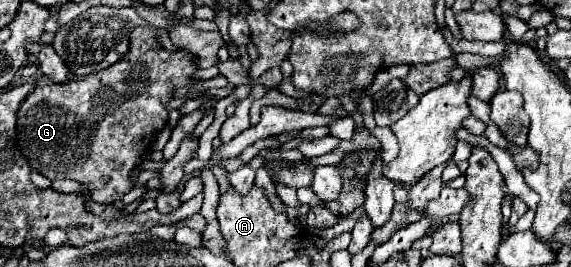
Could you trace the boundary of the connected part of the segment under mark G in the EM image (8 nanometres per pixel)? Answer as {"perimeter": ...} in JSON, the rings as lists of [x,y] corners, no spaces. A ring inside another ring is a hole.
{"perimeter":[[[139,26],[131,32],[127,56],[103,72],[75,76],[75,80],[67,80],[67,84],[55,84],[53,80],[47,80],[47,76],[37,78],[35,90],[23,100],[17,112],[17,140],[21,152],[31,168],[49,180],[75,180],[87,186],[91,198],[101,204],[121,200],[135,186],[131,180],[131,170],[137,168],[139,158],[151,148],[155,130],[167,124],[165,104],[171,100],[171,92],[185,86],[195,70],[197,66],[191,62],[189,52],[167,52],[151,28]]]}

